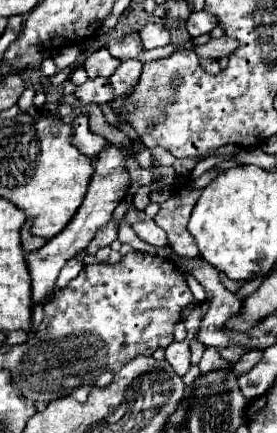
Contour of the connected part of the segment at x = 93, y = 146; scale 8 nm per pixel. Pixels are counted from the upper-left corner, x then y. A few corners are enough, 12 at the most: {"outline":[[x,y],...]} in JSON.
{"outline":[[85,114],[73,120],[73,144],[91,158],[107,146],[89,130]]}

